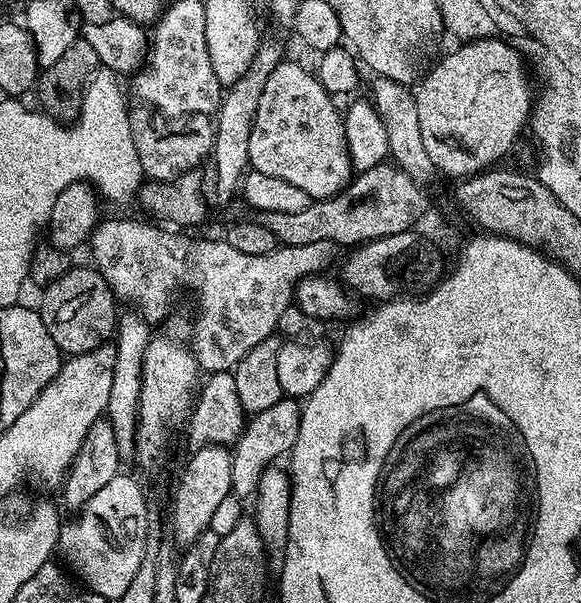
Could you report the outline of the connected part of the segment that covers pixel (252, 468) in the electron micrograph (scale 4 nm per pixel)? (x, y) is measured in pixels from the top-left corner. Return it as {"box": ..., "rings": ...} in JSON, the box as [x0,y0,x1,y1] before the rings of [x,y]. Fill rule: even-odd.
{"box":[231,396,301,499],"rings":[[[282,396],[279,403],[267,407],[267,411],[259,411],[248,418],[245,430],[232,446],[233,462],[231,463],[232,496],[242,499],[252,498],[257,492],[257,484],[265,469],[274,464],[276,457],[292,454],[295,439],[299,439],[299,423],[301,422],[301,405],[294,398]]]}

